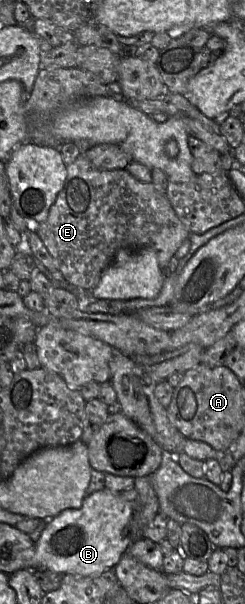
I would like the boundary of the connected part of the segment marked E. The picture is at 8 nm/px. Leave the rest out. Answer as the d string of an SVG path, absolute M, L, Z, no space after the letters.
M84 153L80 154L73 163L67 165L67 177L65 180L65 184L62 190L58 193L55 202L51 206L46 221L39 224L36 233L43 241L49 253L56 260L58 268L63 275L64 281L72 286L84 289L86 291L91 291L97 286L103 272L114 262L117 254L120 252L133 251L142 248L151 248L156 252L159 265L164 270L167 267L171 258L175 255L176 251L179 249L182 243L190 237L191 234L188 228L177 216L166 194L159 192L152 183L143 183L137 180L126 169L98 169L90 163Z

